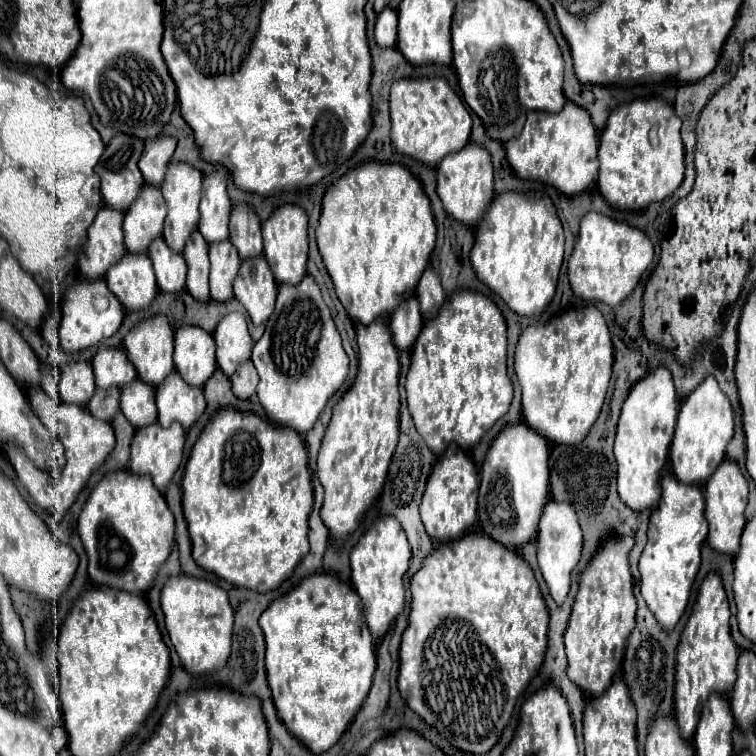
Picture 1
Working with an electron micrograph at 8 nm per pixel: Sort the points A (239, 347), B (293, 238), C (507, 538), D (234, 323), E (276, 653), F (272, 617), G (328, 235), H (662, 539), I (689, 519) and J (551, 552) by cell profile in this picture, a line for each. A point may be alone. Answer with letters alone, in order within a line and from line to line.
A D
B
C
E F
G
H I
J

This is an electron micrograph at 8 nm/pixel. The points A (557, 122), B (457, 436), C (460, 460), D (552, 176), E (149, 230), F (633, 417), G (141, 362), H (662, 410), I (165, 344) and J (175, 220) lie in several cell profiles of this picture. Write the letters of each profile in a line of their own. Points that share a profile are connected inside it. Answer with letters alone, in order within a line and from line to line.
A D
B
C
E
F H
G I
J

